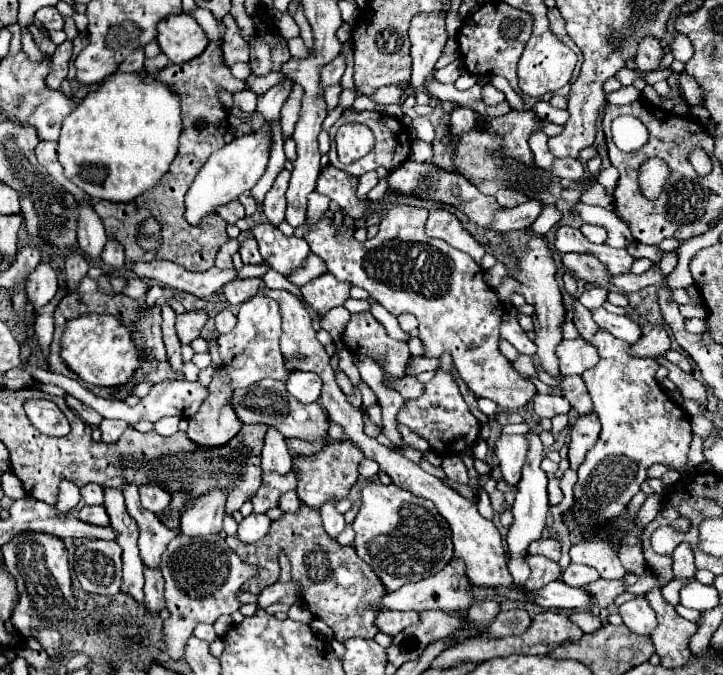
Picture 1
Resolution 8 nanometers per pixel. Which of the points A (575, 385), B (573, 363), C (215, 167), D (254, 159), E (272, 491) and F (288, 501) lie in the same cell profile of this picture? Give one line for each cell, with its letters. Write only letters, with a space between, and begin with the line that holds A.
A
B
C D
E
F

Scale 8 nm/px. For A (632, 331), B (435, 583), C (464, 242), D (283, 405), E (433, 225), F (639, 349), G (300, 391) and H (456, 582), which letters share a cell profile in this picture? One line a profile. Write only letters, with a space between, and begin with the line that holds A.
A
B H
C E
D
F
G

